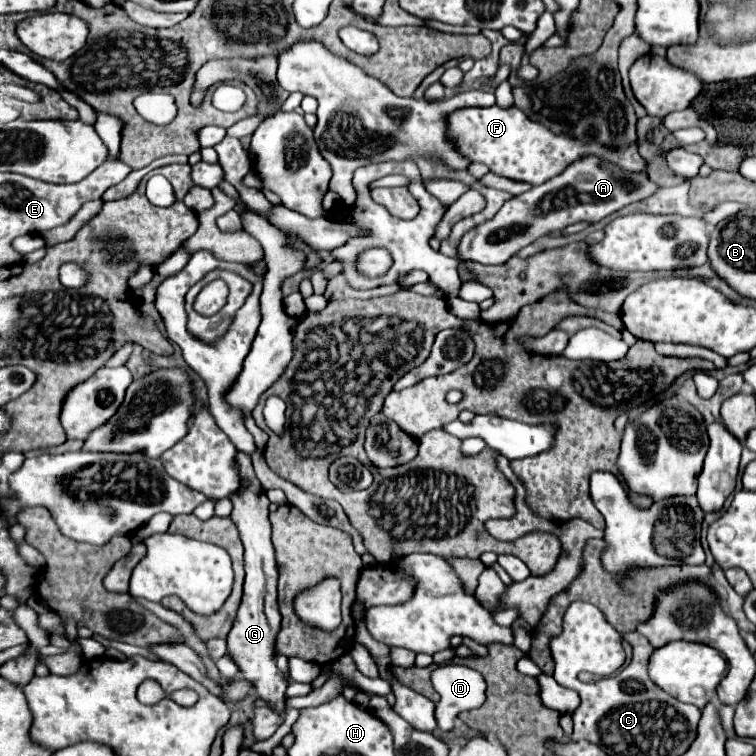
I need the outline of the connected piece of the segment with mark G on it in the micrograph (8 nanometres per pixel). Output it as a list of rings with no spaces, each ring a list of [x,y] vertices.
[[[237,452],[237,470],[239,470],[239,488],[229,496],[233,502],[231,520],[241,532],[244,550],[245,579],[243,585],[243,602],[239,606],[235,624],[227,636],[227,652],[233,656],[233,662],[239,666],[241,676],[253,682],[261,700],[277,712],[285,714],[285,688],[287,682],[279,668],[275,666],[275,636],[279,632],[281,614],[277,608],[277,562],[275,550],[271,544],[271,522],[269,522],[269,500],[261,482],[257,480],[251,458],[247,454]]]

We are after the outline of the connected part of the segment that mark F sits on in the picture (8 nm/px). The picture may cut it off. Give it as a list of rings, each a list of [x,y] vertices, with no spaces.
[[[515,106],[511,108],[461,108],[447,116],[447,138],[449,142],[471,162],[481,162],[489,166],[493,174],[527,182],[531,186],[541,186],[549,178],[555,178],[561,174],[569,164],[573,164],[577,158],[583,158],[585,154],[597,154],[599,158],[605,158],[621,170],[637,172],[643,170],[645,160],[637,152],[637,144],[629,146],[627,150],[611,150],[599,144],[583,144],[569,136],[557,136],[551,130],[547,130],[539,122],[531,122],[521,110]]]

